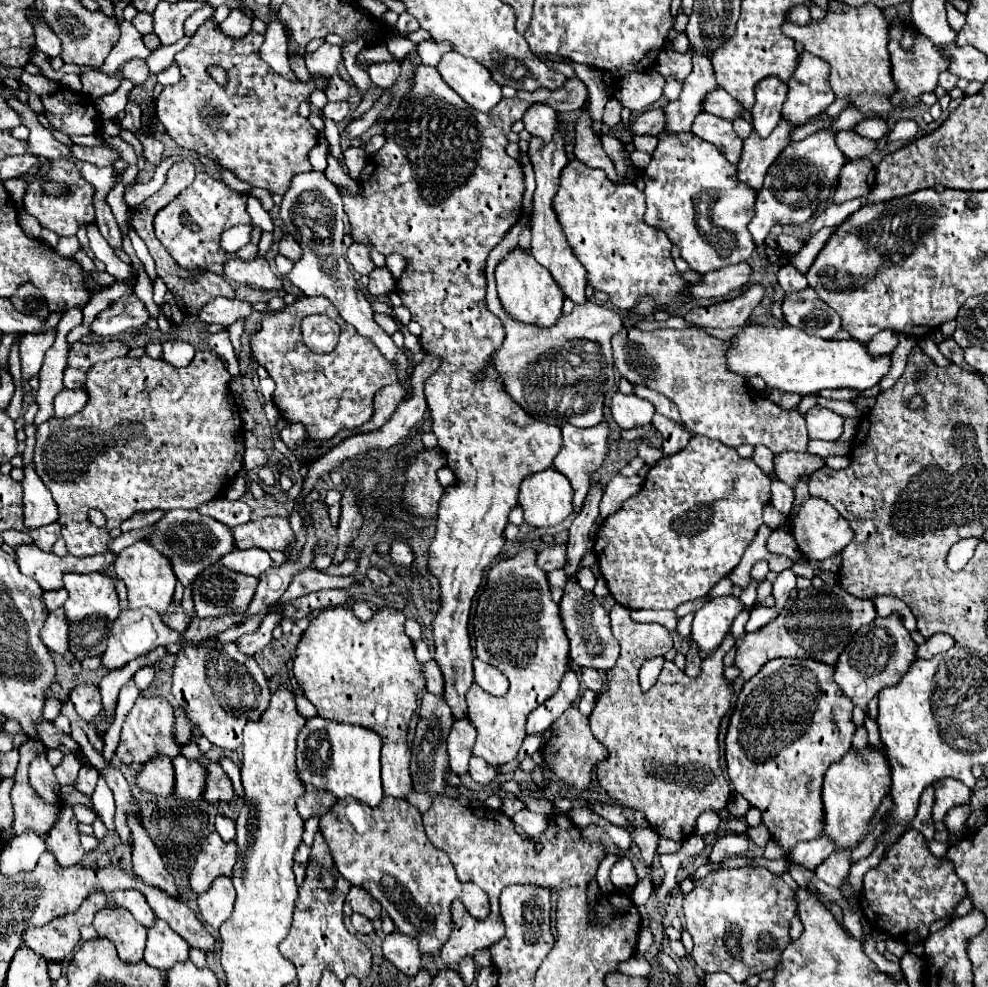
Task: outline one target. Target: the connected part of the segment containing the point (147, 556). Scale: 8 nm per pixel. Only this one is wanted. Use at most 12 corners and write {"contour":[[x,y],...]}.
{"contour":[[150,542],[116,556],[128,608],[162,614],[172,604],[176,576]]}

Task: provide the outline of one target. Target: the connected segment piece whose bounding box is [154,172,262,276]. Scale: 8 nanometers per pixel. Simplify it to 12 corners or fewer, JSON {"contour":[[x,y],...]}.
{"contour":[[196,174],[154,218],[190,274],[224,274],[256,258],[262,230],[228,254],[220,234],[252,220],[246,194]]}

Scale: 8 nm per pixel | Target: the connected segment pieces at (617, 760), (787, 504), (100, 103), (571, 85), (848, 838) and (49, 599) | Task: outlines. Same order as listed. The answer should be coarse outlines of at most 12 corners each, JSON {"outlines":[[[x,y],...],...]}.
{"outlines":[[[612,606],[620,658],[590,714],[596,778],[680,842],[732,796],[722,658],[638,670],[670,632]],[[772,480],[776,510],[788,514],[794,502],[794,490],[780,480]],[[133,82],[94,100],[102,120],[116,118],[128,104]],[[580,78],[566,80],[546,96],[556,112],[576,112],[588,104]],[[850,750],[824,776],[824,836],[856,846],[890,790],[884,750]],[[64,588],[42,594],[50,612],[60,608],[68,594]]]}

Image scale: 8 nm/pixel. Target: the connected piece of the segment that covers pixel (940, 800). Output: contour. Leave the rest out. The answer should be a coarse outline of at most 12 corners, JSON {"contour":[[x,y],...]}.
{"contour":[[960,780],[932,784],[933,821],[942,821],[953,806],[970,804],[972,790]]}

